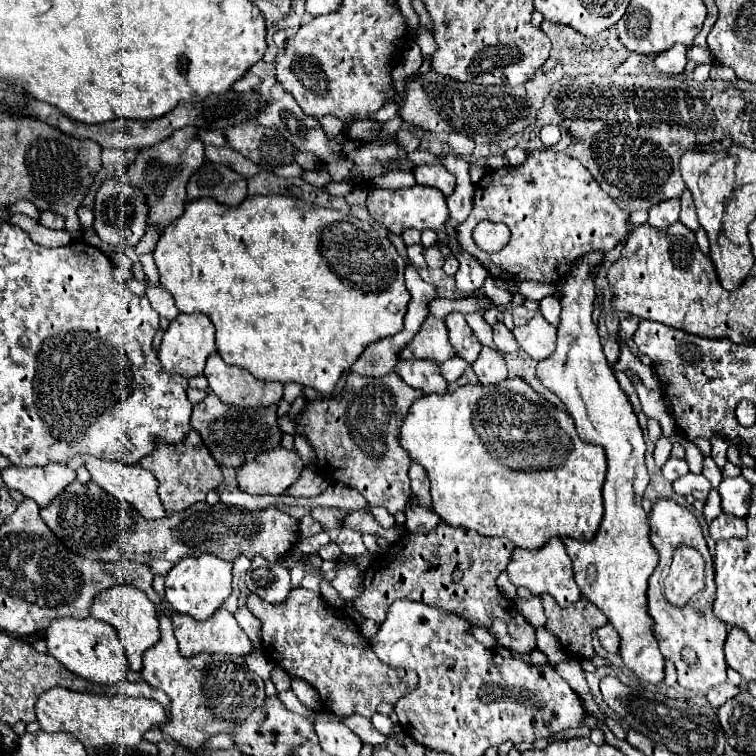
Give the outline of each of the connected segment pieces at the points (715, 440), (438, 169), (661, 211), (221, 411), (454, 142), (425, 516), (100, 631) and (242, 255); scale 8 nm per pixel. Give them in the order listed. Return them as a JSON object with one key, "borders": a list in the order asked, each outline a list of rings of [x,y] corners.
{"borders":[[[[712,437],[710,439],[711,443],[711,455],[717,466],[722,470],[725,464],[728,462],[727,459],[727,444],[718,437]]],[[[430,164],[430,166],[418,166],[414,170],[416,182],[422,186],[434,186],[438,188],[444,196],[450,196],[456,188],[456,178],[450,174],[444,166],[440,164]]],[[[674,198],[672,202],[662,202],[662,204],[656,204],[648,210],[648,224],[658,228],[658,230],[664,230],[668,228],[670,224],[674,224],[678,220],[678,214],[680,214],[680,200]]],[[[208,394],[200,404],[194,406],[190,426],[202,436],[204,446],[210,450],[212,458],[228,468],[252,462],[256,454],[274,450],[280,444],[280,428],[276,426],[276,406],[268,408],[236,408],[220,402],[214,394]]],[[[452,132],[448,136],[448,144],[450,144],[450,148],[456,156],[470,156],[472,150],[474,150],[474,142],[470,138],[466,138],[464,134],[454,134]]],[[[408,504],[408,510],[404,510],[406,514],[406,528],[410,532],[420,532],[420,534],[428,534],[434,530],[434,526],[440,522],[440,518],[432,512],[432,510],[426,510],[418,504]]],[[[92,616],[82,620],[76,620],[76,618],[52,620],[44,640],[48,646],[48,654],[54,656],[62,666],[66,666],[70,672],[74,672],[84,680],[98,682],[98,684],[116,684],[128,672],[128,660],[126,660],[120,636],[116,634],[116,628]]],[[[250,196],[246,198],[240,206],[224,206],[216,204],[216,200],[206,198],[206,200],[192,200],[188,202],[184,214],[164,230],[160,240],[156,242],[154,248],[154,258],[156,266],[160,272],[160,284],[174,296],[176,306],[180,312],[202,312],[210,316],[216,328],[216,348],[218,354],[224,358],[226,364],[238,366],[254,374],[258,380],[268,380],[268,382],[298,382],[302,386],[314,388],[322,394],[330,394],[340,380],[342,372],[352,368],[352,364],[358,360],[358,356],[364,352],[364,348],[372,342],[378,342],[380,338],[392,336],[404,328],[404,314],[408,306],[408,290],[404,284],[404,260],[396,252],[394,244],[388,240],[386,232],[382,226],[372,226],[360,218],[356,218],[350,212],[340,212],[340,210],[330,210],[330,208],[320,208],[316,204],[296,200],[290,196]]]]}

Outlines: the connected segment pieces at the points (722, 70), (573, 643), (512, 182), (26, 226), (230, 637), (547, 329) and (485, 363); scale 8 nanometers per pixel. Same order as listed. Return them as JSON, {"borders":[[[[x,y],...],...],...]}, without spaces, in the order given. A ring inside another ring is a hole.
{"borders":[[[[714,64],[714,66],[712,66],[712,74],[710,74],[710,78],[712,78],[712,80],[736,80],[736,74],[734,74],[732,68]]],[[[544,596],[544,614],[550,630],[564,652],[578,659],[591,660],[596,654],[592,644],[592,630],[608,622],[608,618],[586,598],[580,598],[568,608],[560,608],[552,596]]],[[[536,150],[530,152],[526,162],[520,166],[508,166],[494,172],[488,172],[476,182],[474,188],[474,210],[466,218],[464,224],[460,224],[460,246],[470,252],[474,258],[480,260],[480,264],[490,272],[490,276],[500,278],[508,284],[518,284],[524,280],[536,280],[544,284],[560,284],[564,276],[570,272],[576,260],[586,256],[588,252],[602,252],[606,254],[614,246],[622,244],[626,236],[630,234],[630,214],[624,212],[588,174],[588,170],[576,162],[576,158],[554,152],[554,150]],[[490,220],[490,222],[504,222],[510,228],[510,242],[496,254],[488,254],[480,250],[472,240],[472,230],[478,222]]],[[[14,214],[8,222],[12,222],[14,226],[20,226],[28,236],[30,236],[30,240],[32,242],[36,242],[36,244],[40,244],[40,246],[48,246],[48,248],[58,248],[58,246],[68,246],[70,242],[72,242],[72,238],[76,238],[76,236],[82,236],[82,232],[80,230],[76,230],[76,232],[68,232],[68,230],[50,230],[50,228],[44,228],[42,224],[38,224],[38,222],[34,222],[32,218],[28,218],[28,216],[24,216],[24,214]]],[[[218,608],[216,614],[212,614],[212,618],[208,620],[194,620],[188,614],[178,614],[172,612],[172,622],[174,622],[174,636],[178,640],[180,652],[184,656],[194,656],[200,652],[224,652],[224,654],[248,654],[252,650],[252,642],[250,638],[244,634],[244,630],[236,624],[234,616],[226,610],[226,608]]],[[[536,314],[528,324],[512,328],[514,340],[522,346],[534,360],[544,360],[556,348],[556,328],[544,320],[542,314]]],[[[482,348],[478,360],[472,364],[480,384],[498,384],[502,380],[508,378],[508,370],[506,370],[506,362],[502,358],[500,352],[492,350],[492,348]]]]}

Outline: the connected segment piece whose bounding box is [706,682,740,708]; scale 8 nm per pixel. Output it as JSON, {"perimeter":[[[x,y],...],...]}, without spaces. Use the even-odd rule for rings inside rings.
{"perimeter":[[[724,682],[724,684],[720,684],[720,686],[712,688],[712,690],[708,690],[706,700],[708,700],[714,708],[718,708],[718,706],[722,706],[724,702],[728,702],[730,698],[734,698],[738,692],[740,692],[740,688],[738,688],[738,686]]]}

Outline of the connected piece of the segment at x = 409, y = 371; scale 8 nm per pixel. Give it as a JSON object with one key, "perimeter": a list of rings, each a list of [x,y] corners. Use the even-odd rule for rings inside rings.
{"perimeter":[[[400,360],[394,366],[394,372],[412,388],[422,390],[424,394],[446,394],[448,382],[442,378],[440,366],[432,360]]]}

